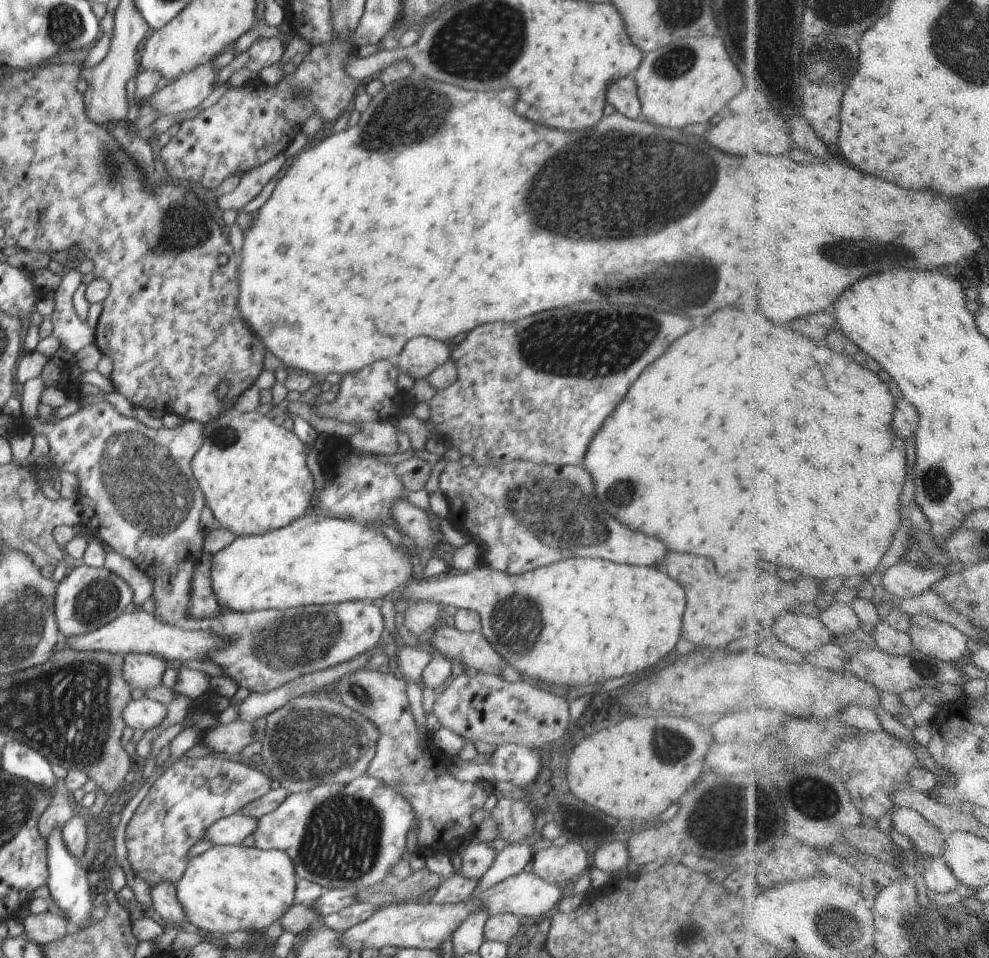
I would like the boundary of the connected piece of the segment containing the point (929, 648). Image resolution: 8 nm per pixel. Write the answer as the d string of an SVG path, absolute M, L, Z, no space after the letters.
M928 613L913 615L910 633L915 648L927 655L954 662L962 660L969 653L970 637L965 632Z

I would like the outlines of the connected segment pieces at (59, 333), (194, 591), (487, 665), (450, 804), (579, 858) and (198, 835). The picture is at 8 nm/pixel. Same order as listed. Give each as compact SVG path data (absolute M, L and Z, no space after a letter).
M78 267L67 270L53 295L55 307L51 314L52 335L73 354L95 342L95 329L80 321L72 305L72 296L80 286L82 276Z
M203 551L194 569L192 579L189 613L195 617L213 617L219 613L217 596L211 585L212 567L213 554Z
M442 623L433 630L430 644L436 648L437 654L452 662L460 660L466 668L476 668L477 671L498 675L507 665L482 633L463 633Z
M378 668L358 670L355 674L342 675L331 687L342 697L342 704L347 708L359 712L363 717L370 719L379 730L377 749L374 758L369 762L366 775L379 778L389 784L398 794L401 794L415 810L415 823L417 826L418 854L430 856L440 853L451 857L456 850L454 841L457 839L470 840L476 825L472 823L470 816L484 806L490 794L494 794L495 784L481 781L460 781L447 771L450 759L441 756L434 746L429 745L430 740L422 742L423 736L419 729L416 716L411 711L411 706L406 697L405 679L398 673L384 673Z
M567 841L562 846L539 850L532 858L533 874L550 883L572 881L588 869L588 850L578 842Z
M218 754L206 755L202 758L187 759L182 756L162 774L133 812L125 828L126 858L130 868L143 878L150 887L160 883L175 885L187 869L188 850L202 839L202 834L221 818L240 813L241 810L259 798L271 788L272 778L264 775L256 768L246 764L232 762L226 758L218 758Z

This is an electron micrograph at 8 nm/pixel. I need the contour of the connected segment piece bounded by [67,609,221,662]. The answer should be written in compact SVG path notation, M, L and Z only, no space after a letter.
M125 610L118 618L92 632L67 639L70 648L77 651L106 651L112 654L128 653L158 654L168 660L198 660L221 645L221 639L202 629L181 629L160 622L152 613L142 610Z

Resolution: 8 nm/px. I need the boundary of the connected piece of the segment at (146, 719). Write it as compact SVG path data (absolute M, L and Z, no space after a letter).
M142 697L140 700L131 700L123 710L123 719L126 726L134 730L150 730L158 726L166 718L168 709L165 704Z

